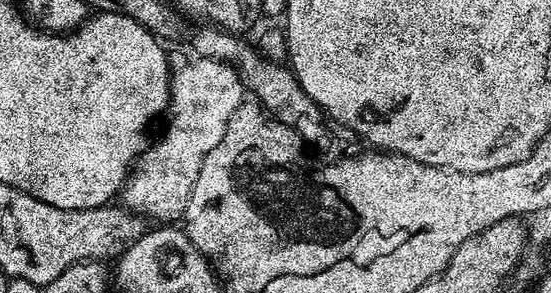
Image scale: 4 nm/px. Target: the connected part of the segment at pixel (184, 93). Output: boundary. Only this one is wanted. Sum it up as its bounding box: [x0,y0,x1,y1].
[120,58,244,222]

